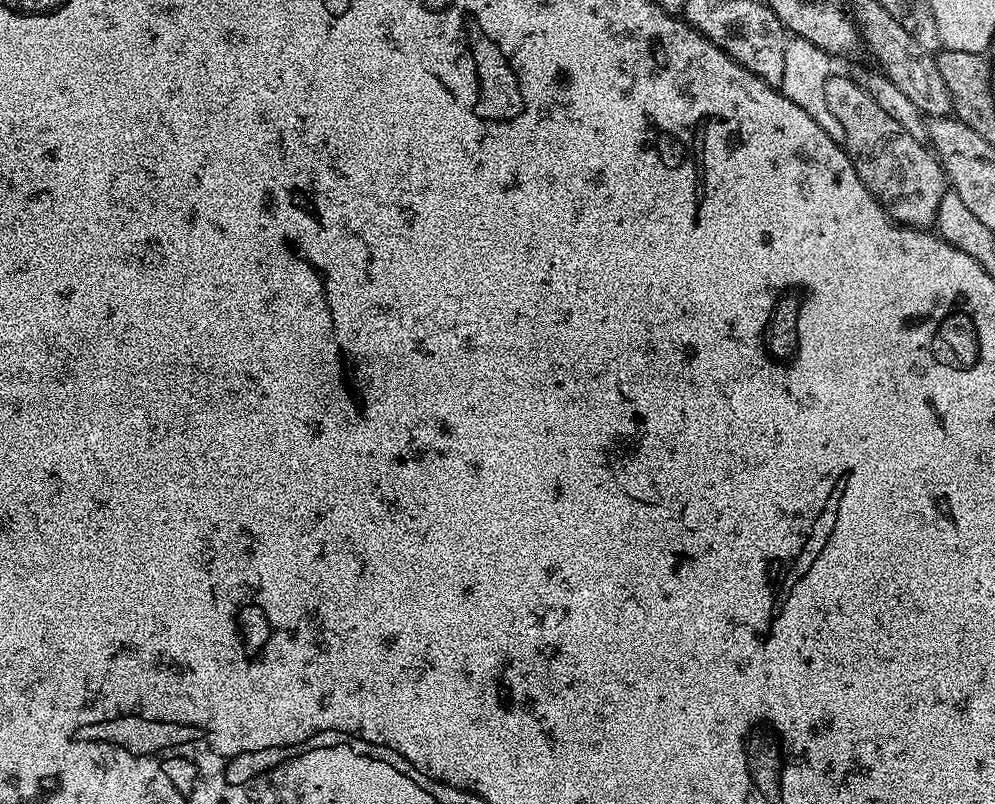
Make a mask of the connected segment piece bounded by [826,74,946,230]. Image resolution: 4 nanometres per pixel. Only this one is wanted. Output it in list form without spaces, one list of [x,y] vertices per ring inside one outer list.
[[[833,74],[828,77],[826,103],[838,117],[838,122],[842,122],[842,147],[852,159],[854,170],[858,170],[858,178],[862,178],[870,194],[874,194],[874,198],[888,211],[889,220],[905,228],[931,229],[936,223],[938,208],[946,191],[944,170],[935,155],[921,141],[910,138],[904,127],[894,122],[894,118],[890,118],[890,114],[886,114],[886,110],[882,110],[882,106],[878,106],[878,102],[870,98],[870,94],[866,94],[866,90],[862,90],[862,86],[858,86],[851,75]]]

